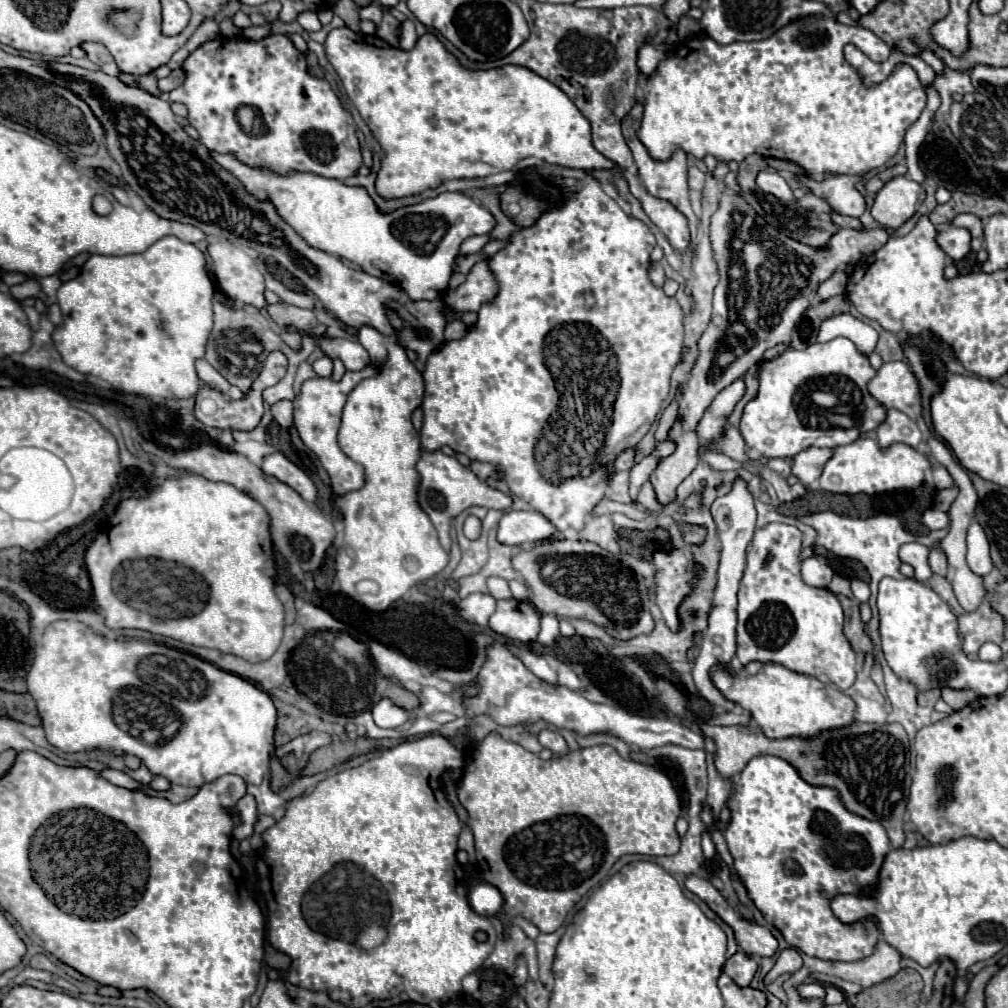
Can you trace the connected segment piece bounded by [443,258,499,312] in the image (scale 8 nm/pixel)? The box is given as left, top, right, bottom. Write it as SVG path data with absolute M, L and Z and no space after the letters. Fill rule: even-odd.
M483 258L471 268L465 282L455 292L445 294L443 300L457 312L467 312L467 310L477 312L483 304L493 302L497 292L499 286L497 278L489 270L489 258Z

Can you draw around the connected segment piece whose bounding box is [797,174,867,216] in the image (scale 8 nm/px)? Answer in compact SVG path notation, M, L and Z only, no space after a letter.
M797 176L797 182L817 198L823 198L833 212L839 214L863 214L867 210L865 196L857 190L851 176L831 176L827 180L813 180L809 176Z

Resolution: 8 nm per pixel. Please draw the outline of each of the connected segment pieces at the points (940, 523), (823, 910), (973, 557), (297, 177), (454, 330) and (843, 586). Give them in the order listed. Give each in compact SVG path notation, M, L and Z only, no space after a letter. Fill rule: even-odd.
M925 510L925 514L921 516L921 522L929 528L929 530L939 530L939 528L945 528L949 524L949 516L945 512L939 512L939 510Z
M757 756L753 758L741 772L741 778L733 786L733 794L729 798L731 820L723 830L729 852L735 860L735 870L739 872L749 896L755 906L763 912L771 926L775 926L783 938L797 950L807 956L815 956L821 960L859 960L871 954L875 942L879 940L879 930L869 920L865 924L843 926L829 908L829 898L835 894L867 894L869 888L875 886L879 868L883 864L885 854L889 852L889 836L879 822L869 822L857 814L849 814L845 804L841 802L841 794L837 790L829 790L829 786L809 786L785 762L777 756ZM785 862L799 862L803 874L791 874L785 870Z
M973 520L967 530L967 564L979 576L987 576L993 568L989 542L983 532L983 526L977 520Z
M209 152L209 154L213 154L213 160L221 164L225 170L229 170L245 186L245 190L249 190L249 194L253 194L255 198L269 198L269 202L277 206L277 214L281 214L281 218L285 218L285 222L289 222L289 226L293 226L293 230L297 230L297 234L301 234L301 238L305 238L309 246L317 250L325 250L327 254L345 258L361 266L361 270L365 270L367 274L373 274L373 268L377 268L383 274L373 274L373 276L381 276L389 282L397 280L399 288L405 290L405 294L411 300L443 298L449 278L453 274L453 262L459 256L461 244L471 236L489 234L497 224L495 216L487 208L483 208L471 196L461 192L441 192L435 198L427 198L417 204L403 206L403 208L397 208L395 212L385 214L377 208L377 204L373 202L373 198L363 186L347 186L341 180L331 180L331 178L323 178L309 172L295 172L295 174L281 176L269 168L245 166L245 162L237 162L233 154L217 154L217 152Z
M453 320L445 326L445 340L457 340L463 338L467 332L467 326L461 320Z
M837 574L833 576L833 580L831 580L831 584L829 584L829 590L831 590L831 592L835 592L835 594L843 594L843 596L853 596L849 578L843 578L843 576L837 576Z

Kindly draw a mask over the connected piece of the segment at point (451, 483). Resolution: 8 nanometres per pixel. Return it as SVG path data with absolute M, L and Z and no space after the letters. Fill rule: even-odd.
M441 450L439 452L421 452L421 460L417 464L417 470L421 474L421 484L419 484L419 504L421 508L429 514L433 520L441 546L449 552L451 550L451 538L449 538L449 524L451 518L455 518L461 510L469 506L485 506L485 508L495 508L495 510L507 510L513 506L513 498L507 492L501 492L497 488L487 486L483 480L477 478L469 468L465 468L457 458L445 456Z

